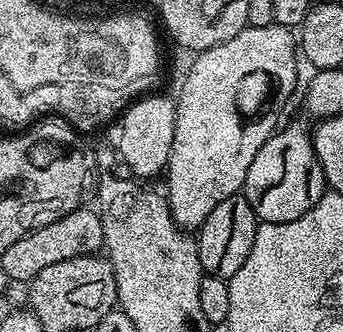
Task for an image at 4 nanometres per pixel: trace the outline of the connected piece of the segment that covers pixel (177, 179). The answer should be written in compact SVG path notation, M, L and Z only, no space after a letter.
M276 24L268 27L247 25L232 35L232 39L211 49L201 50L195 57L198 58L191 63L182 81L182 90L176 93L176 131L172 135L172 151L164 170L165 192L168 194L172 219L187 231L201 229L204 219L212 215L219 203L243 192L246 172L248 167L252 167L252 159L256 159L256 151L264 147L279 124L276 114L258 112L277 101L289 99L298 81L298 61L300 65L295 34L283 25Z

